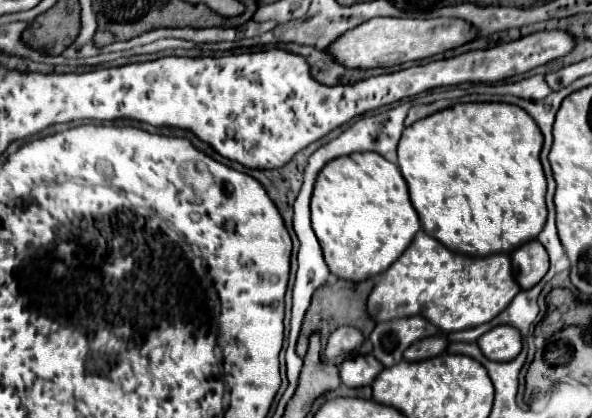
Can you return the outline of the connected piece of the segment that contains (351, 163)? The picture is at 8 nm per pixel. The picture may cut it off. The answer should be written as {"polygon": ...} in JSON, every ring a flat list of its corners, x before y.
{"polygon":[[379,153,343,155,321,169,311,197,311,223,329,271,355,283,381,275,421,229,399,167]]}

